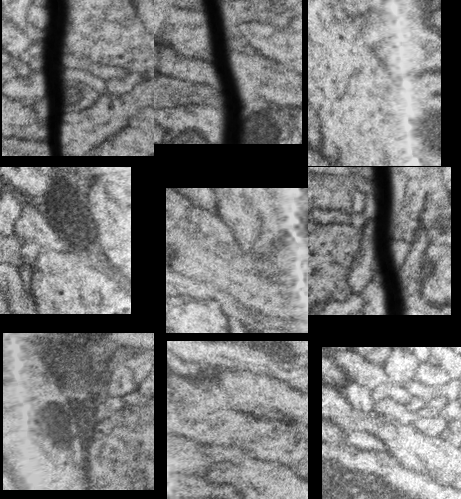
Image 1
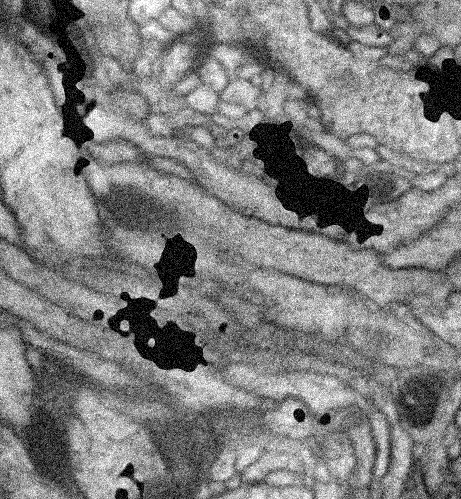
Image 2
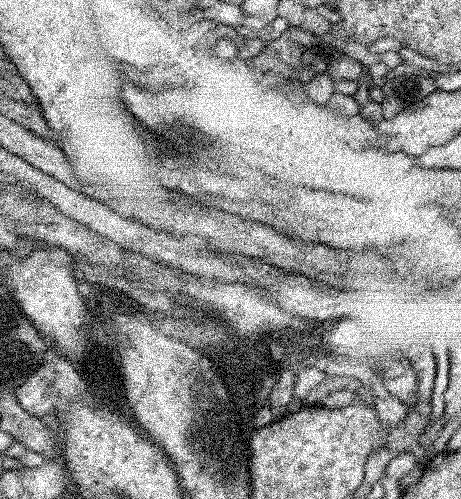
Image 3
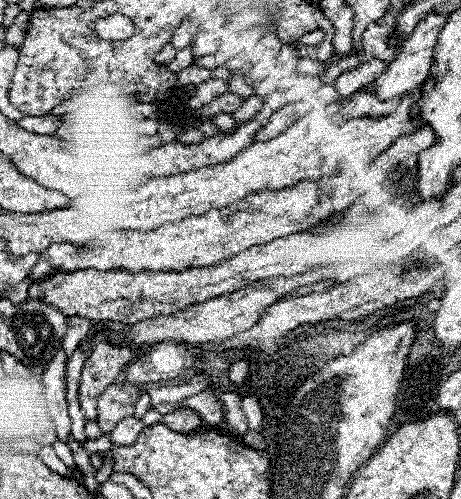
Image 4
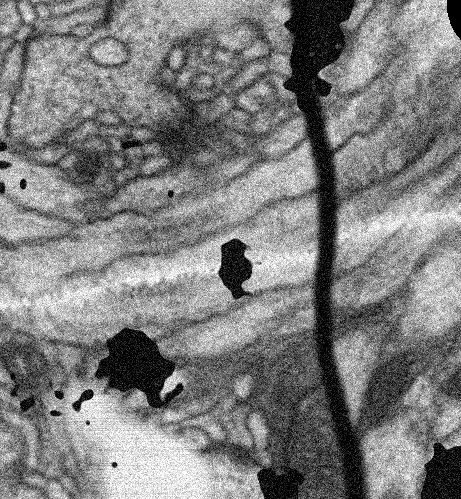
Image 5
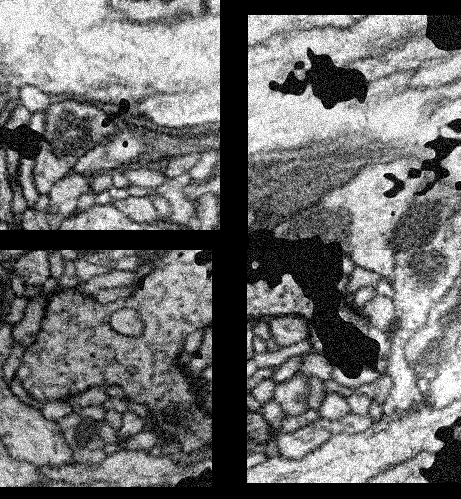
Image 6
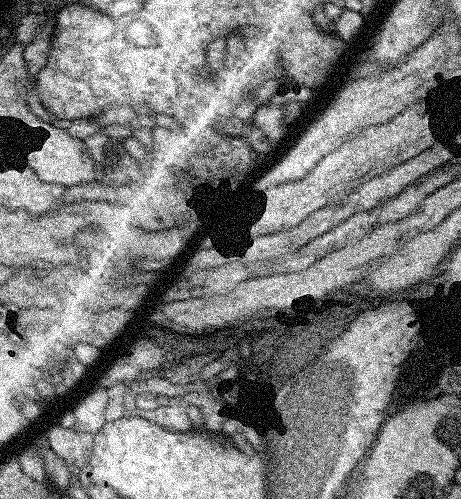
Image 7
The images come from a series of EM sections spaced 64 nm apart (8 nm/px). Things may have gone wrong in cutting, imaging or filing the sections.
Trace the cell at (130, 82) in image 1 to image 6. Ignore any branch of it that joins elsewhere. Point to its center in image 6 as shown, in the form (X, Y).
(54, 411)

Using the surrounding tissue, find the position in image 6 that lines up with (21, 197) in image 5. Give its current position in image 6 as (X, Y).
(16, 448)

